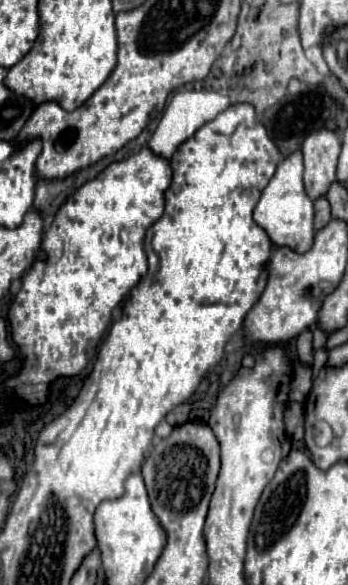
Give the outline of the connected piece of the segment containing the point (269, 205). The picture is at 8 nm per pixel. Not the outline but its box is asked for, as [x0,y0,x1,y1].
[254,151,314,253]

